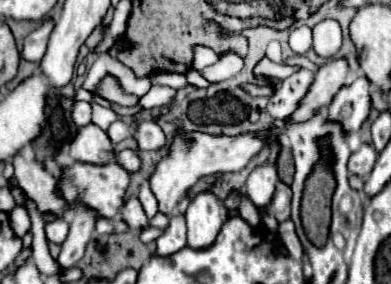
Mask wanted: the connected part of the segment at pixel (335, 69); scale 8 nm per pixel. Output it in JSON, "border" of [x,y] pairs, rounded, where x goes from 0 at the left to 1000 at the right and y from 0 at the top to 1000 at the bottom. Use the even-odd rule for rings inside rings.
{"border":[[[844,208],[829,236],[818,236],[788,335],[777,342],[762,391],[747,405],[747,426],[783,426],[813,384],[834,377],[854,349],[854,327],[864,327],[864,313],[885,292],[890,250],[895,236],[885,208]]]}

